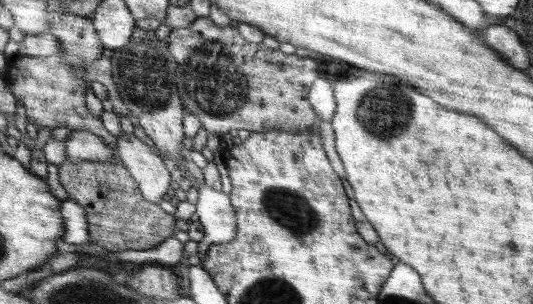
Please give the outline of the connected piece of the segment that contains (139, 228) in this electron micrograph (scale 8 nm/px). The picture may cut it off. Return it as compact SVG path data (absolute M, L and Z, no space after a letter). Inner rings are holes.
M66 159L58 168L59 181L73 199L87 213L90 243L105 247L107 251L143 250L157 247L163 240L174 236L178 230L175 217L162 210L158 204L147 201L138 190L138 185L122 163L73 162Z

